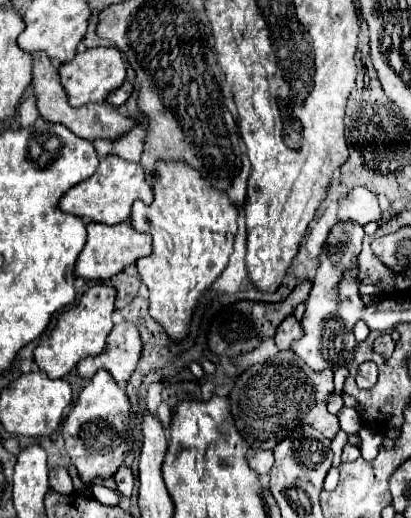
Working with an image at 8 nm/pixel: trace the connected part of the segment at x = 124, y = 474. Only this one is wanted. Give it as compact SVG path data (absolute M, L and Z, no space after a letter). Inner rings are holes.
M119 466L117 474L113 478L115 478L119 494L123 494L123 496L131 496L133 494L133 474L131 474L131 468Z

